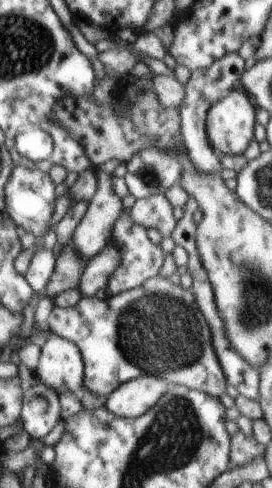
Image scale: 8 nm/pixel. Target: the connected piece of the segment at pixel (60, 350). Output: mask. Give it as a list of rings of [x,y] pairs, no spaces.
[[[51,333],[40,350],[39,364],[37,364],[37,368],[33,371],[35,380],[39,380],[45,386],[53,388],[58,394],[71,391],[80,395],[84,389],[82,386],[84,362],[81,356],[81,350],[77,348],[77,344]]]

